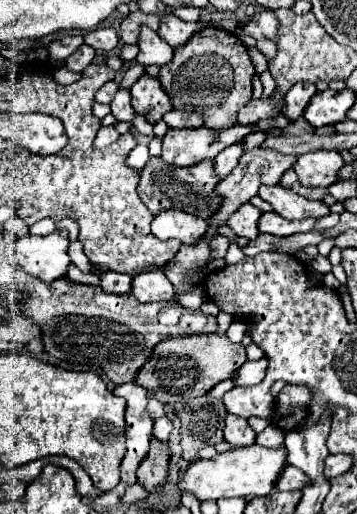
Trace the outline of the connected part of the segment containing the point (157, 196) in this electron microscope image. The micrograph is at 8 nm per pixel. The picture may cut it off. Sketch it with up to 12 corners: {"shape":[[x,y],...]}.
{"shape":[[150,158],[140,200],[206,220],[218,208],[212,160],[176,168]]}

